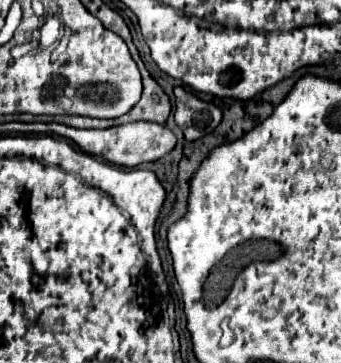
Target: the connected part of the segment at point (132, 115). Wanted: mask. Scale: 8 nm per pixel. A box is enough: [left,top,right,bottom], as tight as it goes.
[88,78,171,128]

